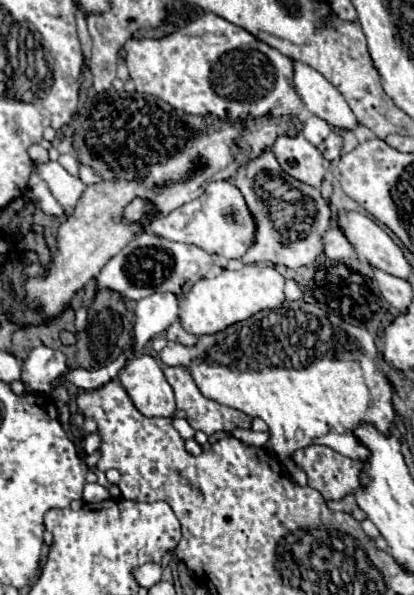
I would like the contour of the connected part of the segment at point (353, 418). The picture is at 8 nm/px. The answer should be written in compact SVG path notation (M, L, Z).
M285 301L277 309L263 309L257 315L233 323L219 333L199 337L191 347L167 341L159 353L165 365L185 367L207 399L239 409L249 417L263 419L269 425L271 434L265 449L281 461L291 457L297 449L309 445L327 445L351 459L369 457L369 451L353 437L353 429L359 423L373 423L381 433L387 435L395 417L393 387L375 367L375 355L377 347L367 329L349 325L341 317L329 315L317 305L305 301Z

